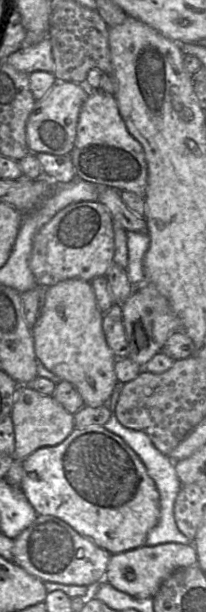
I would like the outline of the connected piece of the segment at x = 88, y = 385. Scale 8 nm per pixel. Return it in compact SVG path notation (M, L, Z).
M69 279L44 289L40 313L31 329L37 360L61 380L70 382L81 395L84 406L107 405L107 401L118 383L114 370L116 357L106 342L102 321L103 313L97 306L91 284L80 279Z

